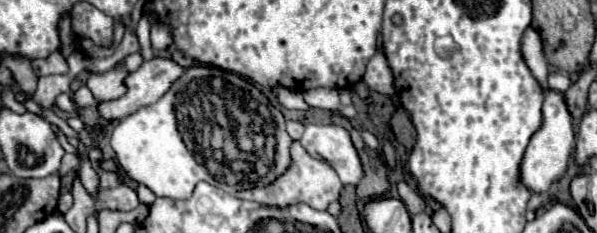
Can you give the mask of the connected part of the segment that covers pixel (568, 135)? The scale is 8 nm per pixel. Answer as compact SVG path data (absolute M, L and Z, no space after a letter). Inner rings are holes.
M549 90L543 102L543 126L539 132L533 134L525 158L521 164L521 182L533 192L547 192L567 170L569 156L573 152L575 132L573 132L573 118L567 110L565 94L559 90Z

